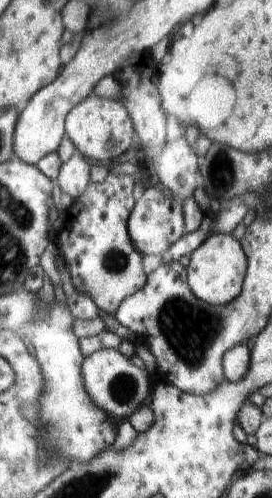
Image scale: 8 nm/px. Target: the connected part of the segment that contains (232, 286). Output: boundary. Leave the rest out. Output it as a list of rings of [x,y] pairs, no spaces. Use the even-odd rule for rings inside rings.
[[[216,233],[210,235],[198,249],[190,255],[186,269],[186,280],[191,292],[200,300],[216,306],[225,306],[240,295],[242,282],[247,268],[245,251],[240,243],[230,234]]]

